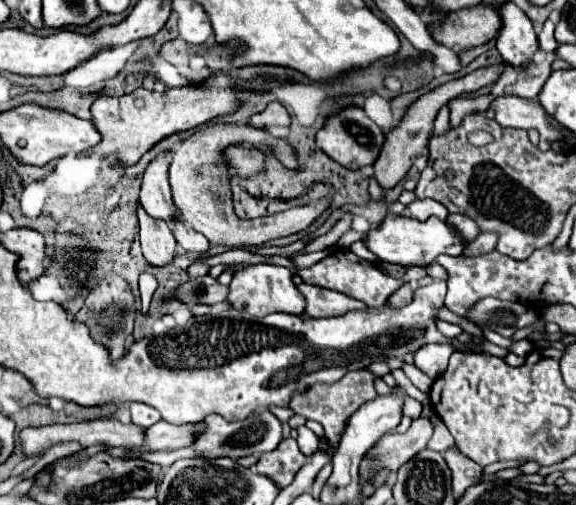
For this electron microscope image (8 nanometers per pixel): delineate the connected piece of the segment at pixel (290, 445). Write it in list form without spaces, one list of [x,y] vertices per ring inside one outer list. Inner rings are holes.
[[[290,437],[290,439],[282,439],[274,451],[262,453],[256,463],[256,471],[272,477],[278,485],[286,487],[292,483],[294,479],[292,475],[296,475],[296,471],[304,463],[306,463],[306,455],[298,449],[296,441]]]

